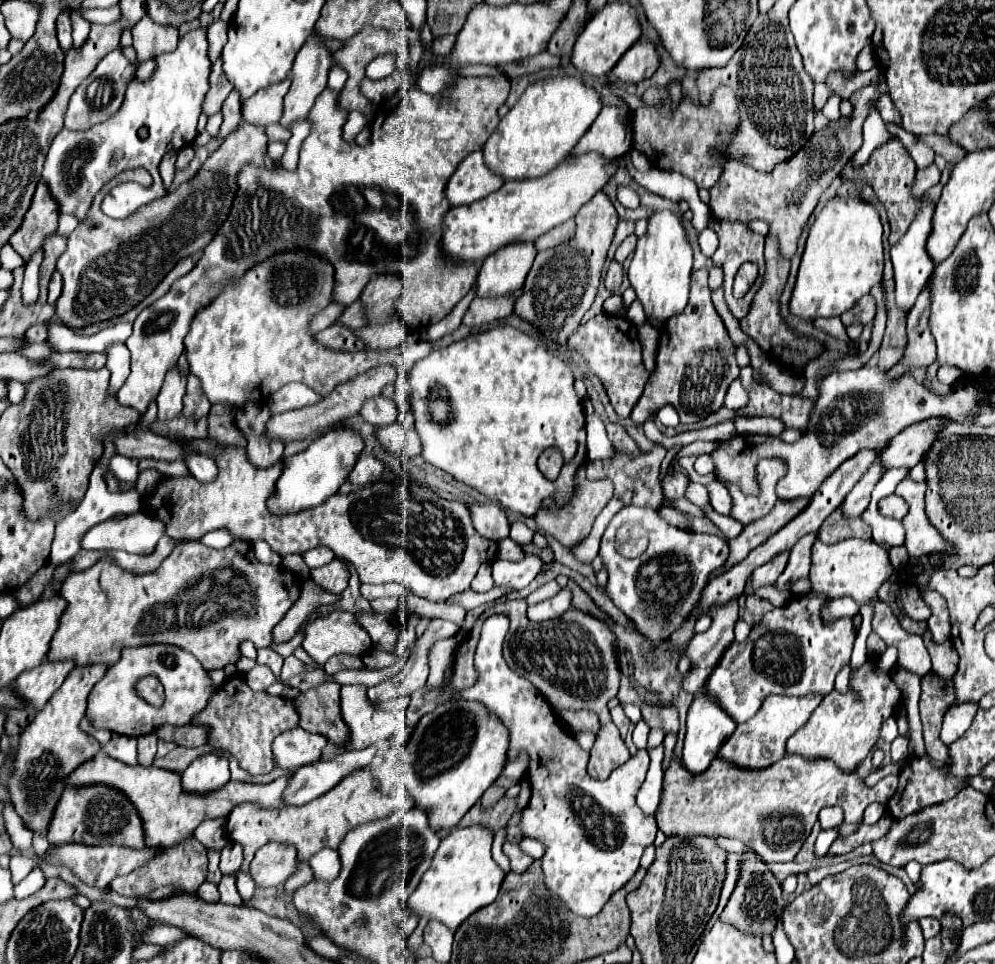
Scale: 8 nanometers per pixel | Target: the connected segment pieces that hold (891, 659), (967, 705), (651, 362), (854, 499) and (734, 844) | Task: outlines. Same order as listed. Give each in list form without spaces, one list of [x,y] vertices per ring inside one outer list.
[[[896,646],[888,647],[878,660],[875,661],[876,671],[878,673],[888,673],[893,665],[896,664],[897,658],[898,648]]]
[[[964,702],[950,708],[944,716],[944,724],[940,732],[942,742],[948,742],[948,744],[956,742],[968,730],[970,718],[976,714],[976,710],[978,710],[978,704],[972,704],[972,702]]]
[[[648,322],[638,326],[638,340],[642,344],[642,358],[644,368],[652,374],[656,370],[656,354],[658,354],[658,330],[652,328]]]
[[[876,458],[870,468],[864,472],[864,476],[858,480],[858,484],[852,488],[850,496],[846,496],[846,500],[842,502],[842,512],[848,518],[856,518],[862,516],[862,512],[868,508],[870,504],[870,494],[874,490],[874,486],[878,484],[878,480],[884,476],[886,468],[882,466],[882,462]]]
[[[716,838],[718,846],[724,848],[726,852],[732,852],[732,854],[744,854],[746,852],[746,844],[742,844],[740,840],[728,840],[728,838]]]

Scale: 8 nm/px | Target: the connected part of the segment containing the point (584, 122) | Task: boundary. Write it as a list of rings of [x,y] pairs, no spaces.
[[[558,74],[538,80],[526,88],[516,106],[500,120],[484,146],[484,160],[492,172],[498,172],[506,180],[540,178],[570,156],[602,106],[600,92],[578,76]]]

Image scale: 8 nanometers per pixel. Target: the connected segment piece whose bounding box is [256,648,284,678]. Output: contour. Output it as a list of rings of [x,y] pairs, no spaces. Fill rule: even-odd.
[[[262,648],[262,650],[258,650],[258,660],[256,660],[256,662],[268,666],[268,668],[272,670],[272,674],[278,678],[284,660],[282,660],[282,658],[272,650],[272,648]]]

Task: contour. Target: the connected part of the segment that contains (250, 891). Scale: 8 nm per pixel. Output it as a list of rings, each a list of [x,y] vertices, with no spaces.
[[[236,870],[232,876],[236,878],[236,886],[238,886],[238,892],[240,892],[242,900],[248,902],[254,896],[254,880],[250,878],[248,872],[242,872],[242,870]]]

